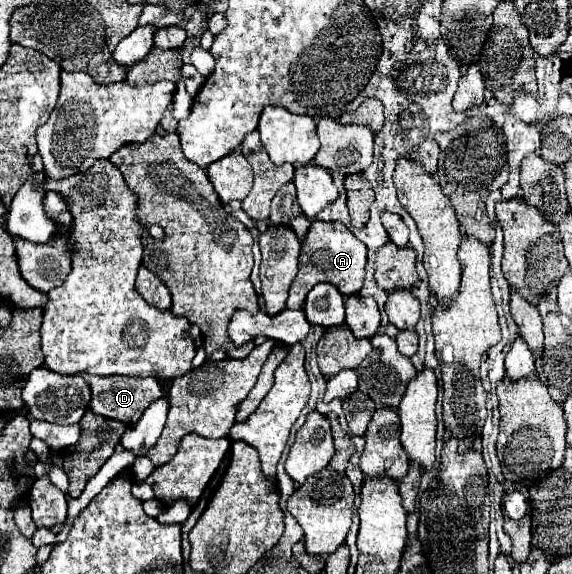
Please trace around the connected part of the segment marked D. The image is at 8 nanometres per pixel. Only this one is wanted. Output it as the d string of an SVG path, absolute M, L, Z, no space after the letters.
M83 374L83 378L91 386L91 402L89 402L89 408L95 414L101 414L101 416L113 418L113 420L121 420L125 424L135 424L141 418L143 410L153 400L157 400L163 394L157 378L123 378L123 376L117 376L117 374L115 376Z

